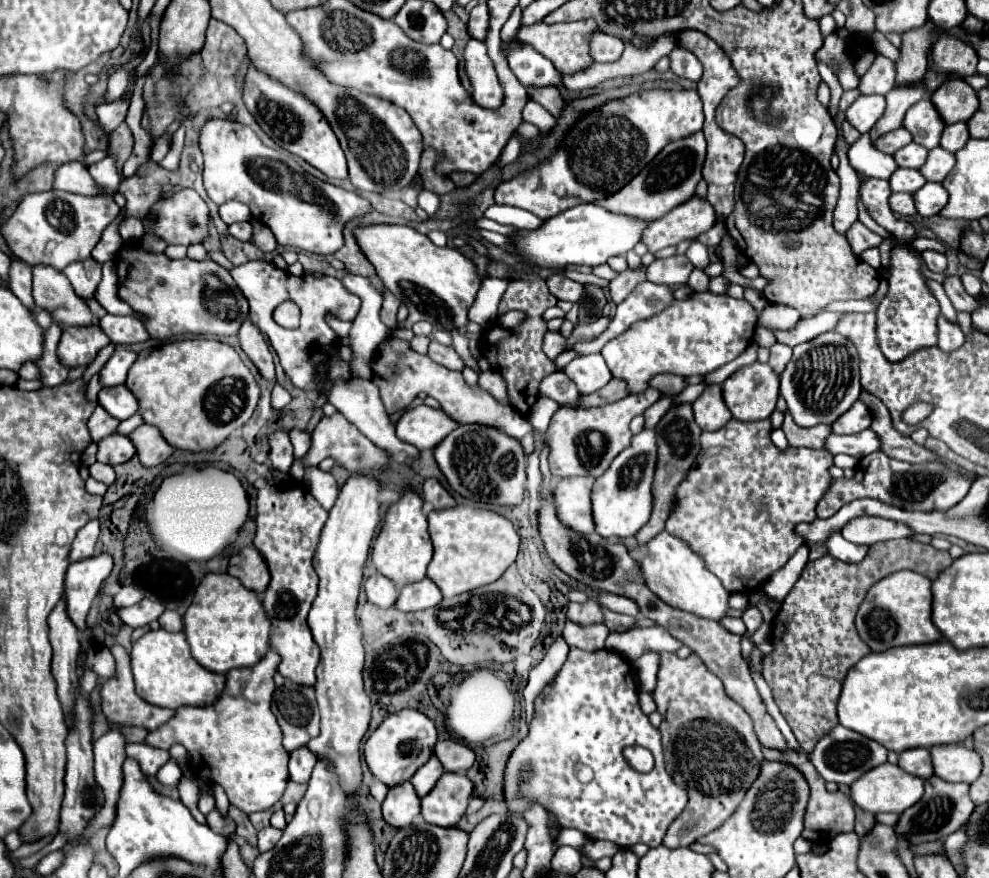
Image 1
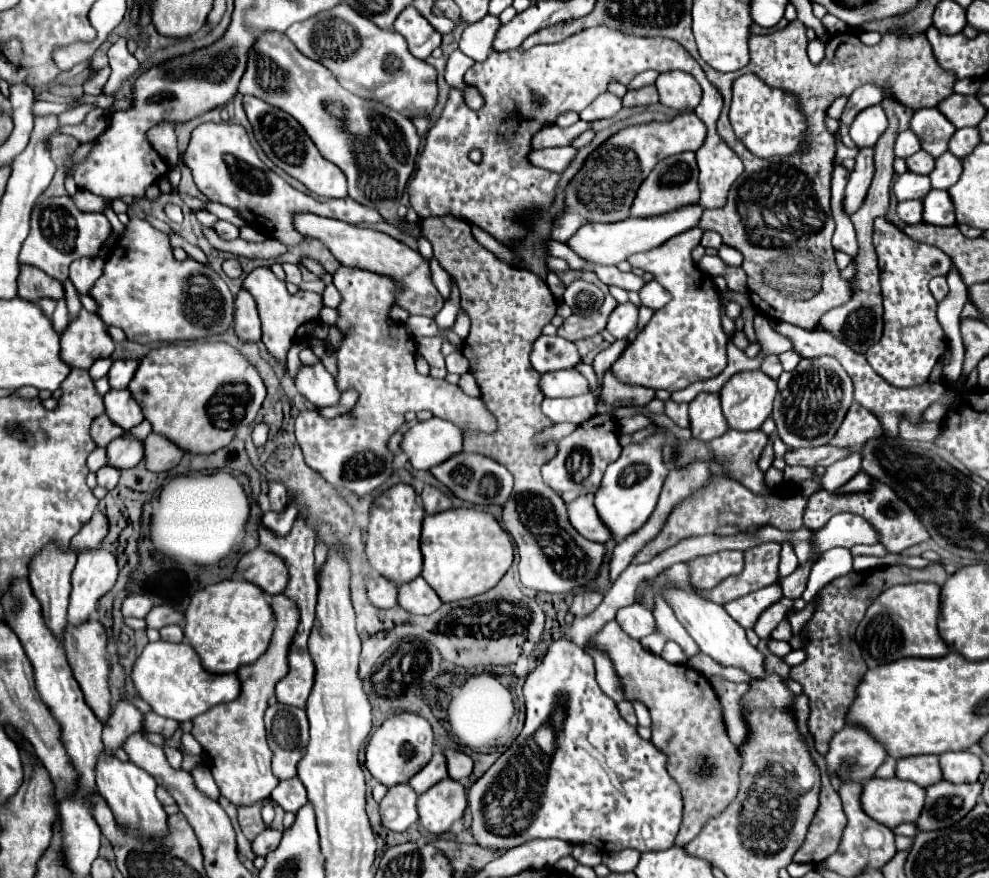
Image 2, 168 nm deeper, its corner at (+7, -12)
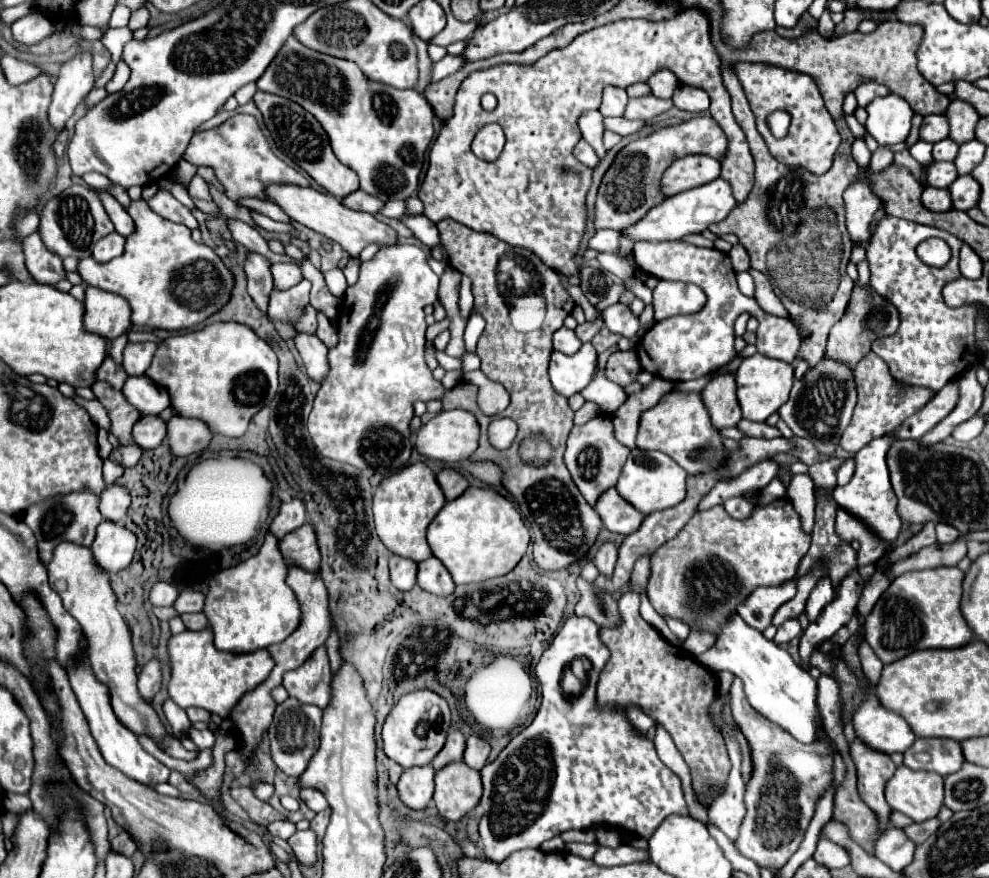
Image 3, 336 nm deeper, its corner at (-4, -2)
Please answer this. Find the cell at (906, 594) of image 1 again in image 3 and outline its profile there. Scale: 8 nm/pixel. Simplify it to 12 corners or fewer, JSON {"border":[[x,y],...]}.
{"border":[[957,566],[897,576],[865,620],[883,664],[973,640]]}

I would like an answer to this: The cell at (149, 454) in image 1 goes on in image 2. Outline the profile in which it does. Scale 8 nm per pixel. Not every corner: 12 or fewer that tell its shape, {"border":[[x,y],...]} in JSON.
{"border":[[160,434],[144,440],[144,462],[150,472],[166,472],[184,452]]}

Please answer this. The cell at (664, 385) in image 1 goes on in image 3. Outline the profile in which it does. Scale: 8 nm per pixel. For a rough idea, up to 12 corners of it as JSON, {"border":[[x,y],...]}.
{"border":[[635,350],[613,352],[607,380],[625,386],[641,370]]}

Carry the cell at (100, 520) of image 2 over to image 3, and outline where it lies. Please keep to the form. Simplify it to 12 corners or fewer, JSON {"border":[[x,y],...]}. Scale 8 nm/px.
{"border":[[111,484],[101,492],[101,514],[123,522],[129,490]]}

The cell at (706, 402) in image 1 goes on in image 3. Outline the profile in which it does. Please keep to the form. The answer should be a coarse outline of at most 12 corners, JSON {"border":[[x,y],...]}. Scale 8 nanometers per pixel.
{"border":[[721,374],[701,390],[715,428],[737,426],[735,376]]}

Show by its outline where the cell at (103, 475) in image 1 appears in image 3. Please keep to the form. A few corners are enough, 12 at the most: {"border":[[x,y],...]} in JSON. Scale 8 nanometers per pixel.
{"border":[[137,444],[113,448],[109,460],[125,468],[139,462]]}

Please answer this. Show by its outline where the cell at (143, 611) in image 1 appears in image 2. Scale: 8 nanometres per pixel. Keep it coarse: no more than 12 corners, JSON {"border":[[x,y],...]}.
{"border":[[154,606],[146,614],[146,628],[182,622],[170,606]]}

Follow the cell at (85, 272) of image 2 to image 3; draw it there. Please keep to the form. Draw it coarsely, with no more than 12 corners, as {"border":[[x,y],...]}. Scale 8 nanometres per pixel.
{"border":[[117,232],[103,236],[93,258],[109,262],[123,254],[125,238]]}

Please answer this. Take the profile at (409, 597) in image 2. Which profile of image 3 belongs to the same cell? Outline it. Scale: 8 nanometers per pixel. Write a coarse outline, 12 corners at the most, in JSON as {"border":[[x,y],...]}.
{"border":[[435,556],[419,564],[417,584],[449,596],[455,582]]}

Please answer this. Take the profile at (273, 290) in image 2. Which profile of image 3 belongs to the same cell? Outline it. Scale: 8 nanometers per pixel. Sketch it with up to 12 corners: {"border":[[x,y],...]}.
{"border":[[293,262],[273,264],[277,290],[288,290],[303,280]]}

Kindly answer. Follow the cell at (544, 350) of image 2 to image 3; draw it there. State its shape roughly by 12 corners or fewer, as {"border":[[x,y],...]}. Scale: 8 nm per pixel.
{"border":[[559,328],[553,348],[573,354],[581,348],[575,332]]}

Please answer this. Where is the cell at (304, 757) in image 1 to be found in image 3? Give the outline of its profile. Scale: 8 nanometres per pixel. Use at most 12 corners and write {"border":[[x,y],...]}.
{"border":[[311,788],[301,790],[301,800],[313,810],[327,810],[325,796]]}

